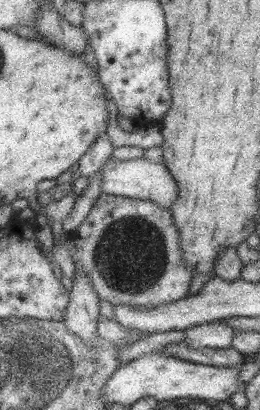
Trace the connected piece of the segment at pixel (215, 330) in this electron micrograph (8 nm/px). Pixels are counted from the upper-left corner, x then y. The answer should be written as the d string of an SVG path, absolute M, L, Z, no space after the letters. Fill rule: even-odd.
M215 320L192 328L187 328L184 344L190 348L231 348L236 333L223 320Z

